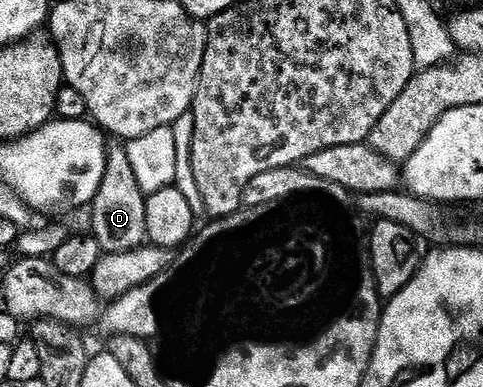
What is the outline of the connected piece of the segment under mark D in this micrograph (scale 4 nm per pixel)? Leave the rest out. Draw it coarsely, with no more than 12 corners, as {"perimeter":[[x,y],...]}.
{"perimeter":[[110,140],[91,235],[104,252],[146,244],[146,196]]}

